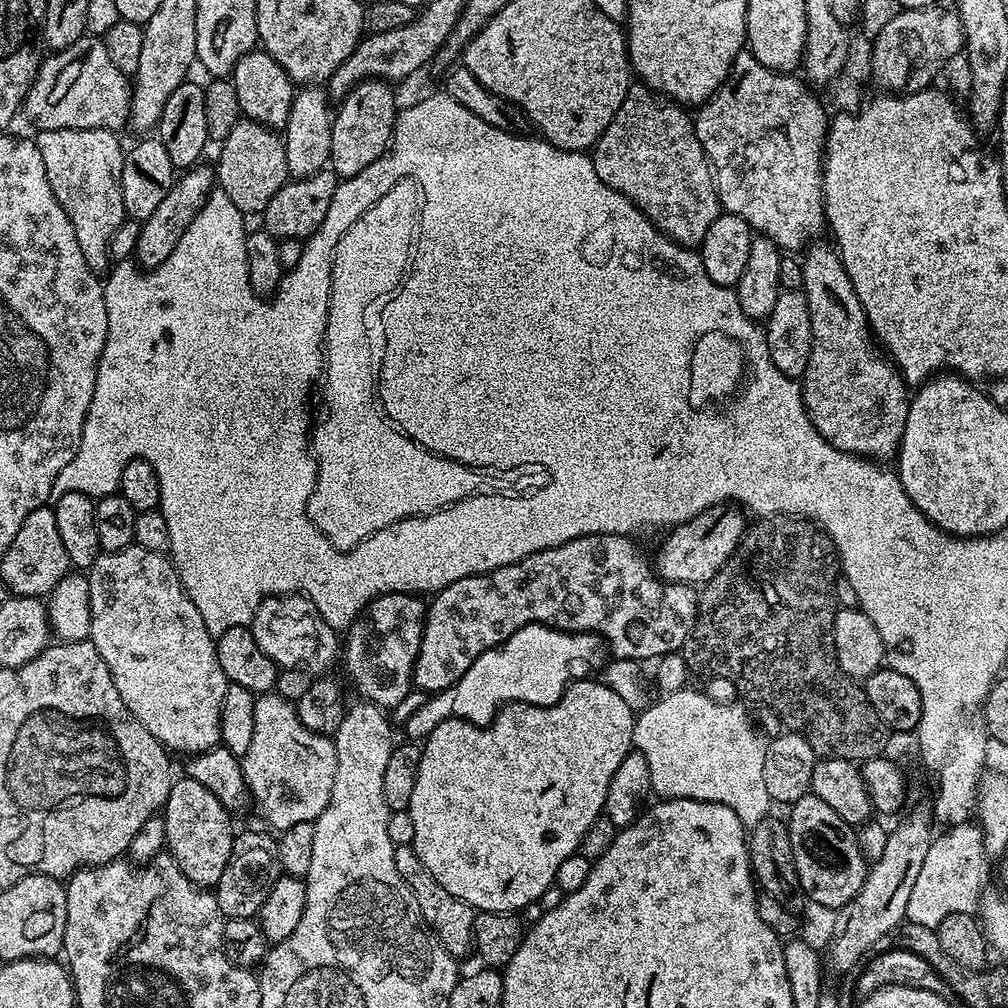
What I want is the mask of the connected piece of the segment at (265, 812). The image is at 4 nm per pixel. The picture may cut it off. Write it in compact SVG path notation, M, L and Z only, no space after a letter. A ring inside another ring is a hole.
M275 690L265 692L257 695L254 702L254 734L242 767L251 803L256 803L269 829L283 830L298 826L298 822L314 822L326 810L330 790L334 790L336 742L332 736L306 730L293 701Z

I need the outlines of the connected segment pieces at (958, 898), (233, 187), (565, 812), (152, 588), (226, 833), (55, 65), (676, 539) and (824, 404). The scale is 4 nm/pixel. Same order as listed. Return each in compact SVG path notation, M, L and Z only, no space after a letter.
M976 822L954 824L941 832L944 833L941 836L939 833L931 841L922 870L910 891L905 910L909 924L936 929L942 918L950 914L973 914L979 909L985 891L984 875L990 863L990 857L984 850L984 832Z
M242 118L234 126L234 130L230 130L230 134L226 134L226 138L219 145L219 148L220 161L214 164L216 184L219 191L224 192L226 198L230 198L230 202L234 202L234 206L238 206L240 212L263 214L266 210L266 202L270 202L270 198L274 198L274 194L278 194L280 187L287 184L290 179L286 166L286 150L284 149L281 133L266 127L265 124Z
M585 678L583 680L573 680L569 684L567 690L562 694L562 698L557 704L550 706L534 706L533 704L508 704L505 708L501 708L496 719L486 728L479 728L469 722L469 720L457 720L455 718L442 722L438 726L434 726L434 730L428 735L428 739L423 741L422 751L420 754L420 765L418 766L418 782L414 782L414 795L410 797L410 806L408 807L407 819L412 819L412 837L410 843L412 849L418 854L418 858L422 858L422 866L426 866L426 870L430 870L430 874L434 874L434 878L438 878L438 882L446 889L450 890L450 894L454 894L454 898L458 898L462 902L466 902L476 912L511 912L519 913L528 903L534 903L541 899L543 892L551 886L556 880L556 875L560 872L560 867L567 862L573 855L574 857L580 851L580 843L586 834L586 830L590 830L590 826L594 826L594 822L599 818L604 810L606 802L606 794L610 790L610 782L614 778L614 773L618 771L618 766L622 766L622 758L626 758L629 752L633 751L632 731L636 725L636 716L630 708L623 702L622 698L614 694L613 690L607 688L599 679Z
M135 546L123 548L117 552L101 552L100 557L92 563L92 567L87 569L86 575L90 586L90 639L92 645L98 650L98 654L102 654L102 662L106 662L110 674L114 678L114 686L118 686L118 694L122 694L122 702L126 702L130 714L134 714L134 718L138 718L138 722L142 722L142 726L146 726L146 730L150 730L150 734L154 734L154 738L159 744L164 745L173 753L195 754L217 747L220 744L222 698L226 698L229 682L218 662L215 639L210 634L210 630L206 630L206 622L202 622L202 614L198 614L198 606L194 606L194 602L190 602L180 581L180 575L176 572L171 559L165 554L154 554L154 550Z
M181 778L173 783L162 815L166 826L166 852L180 867L177 868L179 875L200 888L215 889L222 878L222 870L226 870L232 849L234 827L228 821L229 809L224 808L202 782Z
M86 34L78 42L74 42L69 48L63 49L59 53L60 64L54 57L48 56L39 61L36 70L36 79L33 80L32 85L29 86L28 92L24 95L24 102L22 105L23 115L28 115L28 120L33 124L33 129L45 132L46 130L58 130L59 128L107 128L109 130L120 130L123 124L129 123L132 114L132 84L129 77L124 73L119 66L110 58L110 54L106 50L103 39L96 34Z
M717 506L707 508L698 513L685 524L677 524L667 533L668 536L660 544L654 560L654 572L661 580L669 584L687 584L689 586L703 586L714 574L718 574L720 567L727 562L732 551L744 539L746 523L745 513L736 506Z
M820 242L809 243L802 252L802 291L810 306L812 327L810 362L802 377L808 417L818 434L838 450L877 462L891 461L900 447L909 389L896 365L873 343L862 302L854 294L839 252L831 243L816 243Z

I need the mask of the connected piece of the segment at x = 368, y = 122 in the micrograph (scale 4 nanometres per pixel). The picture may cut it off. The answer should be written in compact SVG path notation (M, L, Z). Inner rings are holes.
M369 78L356 84L350 94L339 101L332 118L330 134L330 167L337 177L353 176L366 170L366 166L377 160L392 143L392 127L396 125L398 111L392 88L391 83Z

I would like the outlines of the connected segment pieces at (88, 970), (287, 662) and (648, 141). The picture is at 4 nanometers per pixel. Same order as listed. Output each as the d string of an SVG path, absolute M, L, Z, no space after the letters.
M121 858L109 864L81 868L67 877L62 956L73 981L94 978L97 970L107 968L132 943L148 917L150 906L164 890L165 873L152 867L156 866L137 866Z
M305 596L268 597L258 606L250 627L258 646L262 646L277 669L301 667L312 674L328 674L336 660L338 664L342 652L341 637L337 629L330 627L322 614L318 614L314 602Z
M633 83L622 106L618 106L618 114L614 114L610 126L606 126L596 141L591 158L598 178L602 178L606 186L618 190L618 194L641 208L658 231L665 232L684 248L696 250L706 238L706 230L722 215L722 209L712 181L712 167L696 137L693 117L684 112L687 111L676 101L653 92L643 83Z

